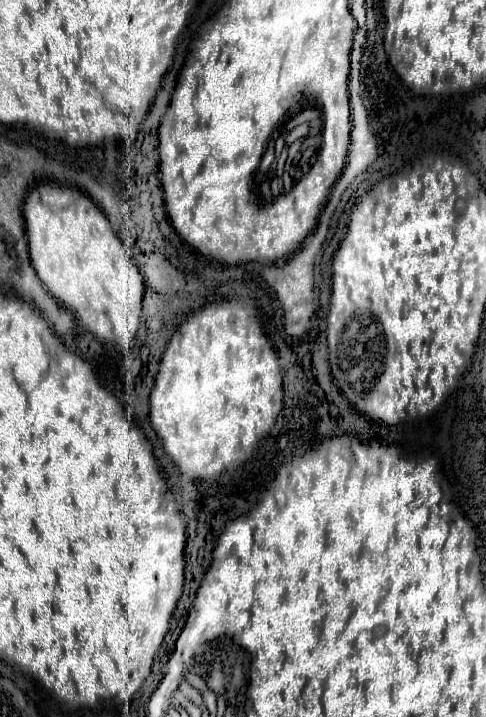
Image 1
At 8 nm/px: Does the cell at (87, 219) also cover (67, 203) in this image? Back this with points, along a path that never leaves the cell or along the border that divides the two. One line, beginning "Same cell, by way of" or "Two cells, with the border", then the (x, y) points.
Same cell, by way of (79, 211)

